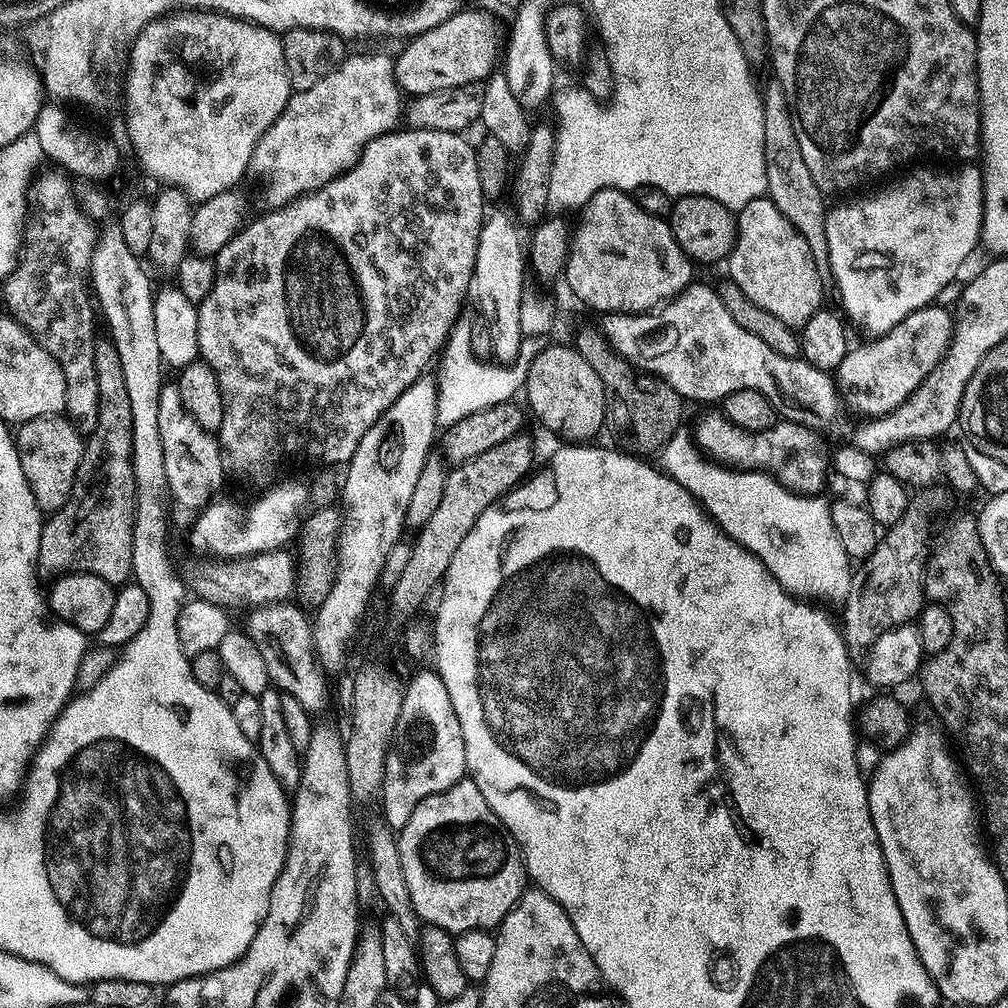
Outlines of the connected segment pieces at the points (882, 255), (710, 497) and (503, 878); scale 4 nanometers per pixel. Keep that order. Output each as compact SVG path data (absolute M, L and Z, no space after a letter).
M964 162L959 166L952 166L947 172L944 166L920 166L917 172L912 172L909 176L904 176L901 180L893 182L889 188L884 188L881 192L876 192L873 196L868 196L865 200L852 200L849 204L840 204L837 208L829 207L826 212L826 246L828 247L827 271L832 271L832 276L836 279L836 288L840 291L840 304L843 315L847 323L853 329L861 328L864 332L869 332L868 336L875 338L884 336L898 322L902 322L914 310L927 308L933 303L932 300L956 275L960 272L960 267L968 260L968 255L975 250L976 244L981 243L980 227L984 221L984 173L975 163Z
M675 432L659 453L659 463L669 479L684 488L725 535L761 560L769 574L787 592L797 598L829 596L836 602L845 600L854 568L846 550L842 550L842 542L838 542L838 530L834 530L829 501L820 500L824 498L816 494L801 494L785 488L775 476L767 472L725 466L705 455L700 445L686 432Z
M471 778L459 780L454 786L438 794L430 794L410 814L410 822L399 829L398 854L402 858L402 874L406 874L406 887L410 890L410 902L424 924L442 926L442 930L459 934L475 928L495 929L526 890L524 858L514 837L490 810L482 790Z

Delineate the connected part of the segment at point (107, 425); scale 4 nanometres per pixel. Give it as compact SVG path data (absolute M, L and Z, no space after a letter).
M111 342L97 343L94 368L98 374L98 422L94 430L87 433L82 462L78 466L78 474L72 487L72 497L66 502L66 506L62 506L44 520L38 546L38 565L43 571L45 568L48 572L56 572L55 574L116 572L120 582L124 582L132 576L132 531L136 509L130 398L126 395L126 382L122 379L122 361Z

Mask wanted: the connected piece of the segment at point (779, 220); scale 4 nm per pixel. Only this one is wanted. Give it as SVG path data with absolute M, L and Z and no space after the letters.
M767 195L760 196L745 208L739 209L736 216L736 245L726 258L727 264L728 272L732 275L729 276L731 283L736 284L738 290L742 290L746 298L750 298L750 302L774 314L774 318L786 322L786 326L802 329L815 312L821 311L823 304L820 303L824 300L824 284L820 281L821 265L814 262L806 238L802 238L802 234L798 234L798 230L794 230L794 226L786 222L782 210L778 210L778 206L774 206Z

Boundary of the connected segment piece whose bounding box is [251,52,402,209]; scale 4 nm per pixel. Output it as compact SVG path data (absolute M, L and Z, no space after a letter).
M368 52L365 56L345 55L343 62L322 82L310 86L310 90L293 91L282 114L266 130L252 155L251 167L257 168L268 179L269 209L283 208L292 200L298 200L310 192L326 186L336 176L341 176L358 162L362 150L374 138L384 136L397 127L396 120L402 114L402 93L396 84L393 57L380 52Z

